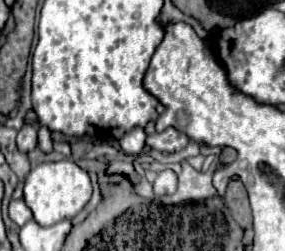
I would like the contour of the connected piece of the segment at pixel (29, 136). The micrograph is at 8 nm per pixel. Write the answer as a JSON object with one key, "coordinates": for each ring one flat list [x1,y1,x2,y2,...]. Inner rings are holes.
{"coordinates":[[23,125,23,129,17,135,17,147,23,153,29,153,37,145,37,131,31,125]]}

